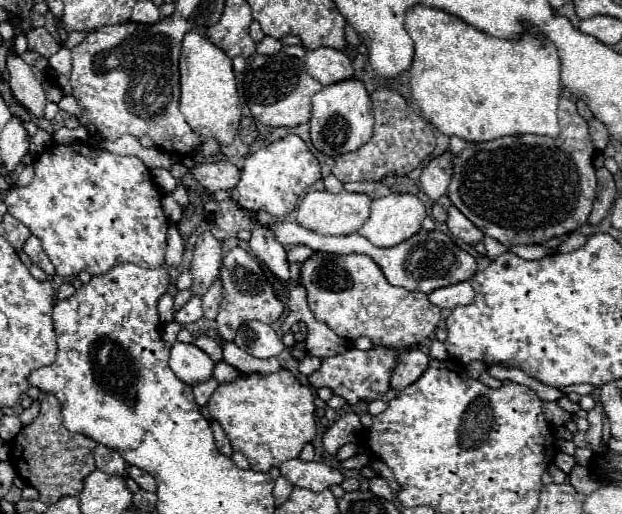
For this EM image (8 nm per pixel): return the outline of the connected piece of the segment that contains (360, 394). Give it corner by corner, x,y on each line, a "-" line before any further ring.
374,344
370,350
348,348
346,352
322,358
322,366
308,376
312,388
330,388
334,394
342,396
350,406
358,402
372,402
382,398
390,390
390,378
402,350
386,348
382,344

